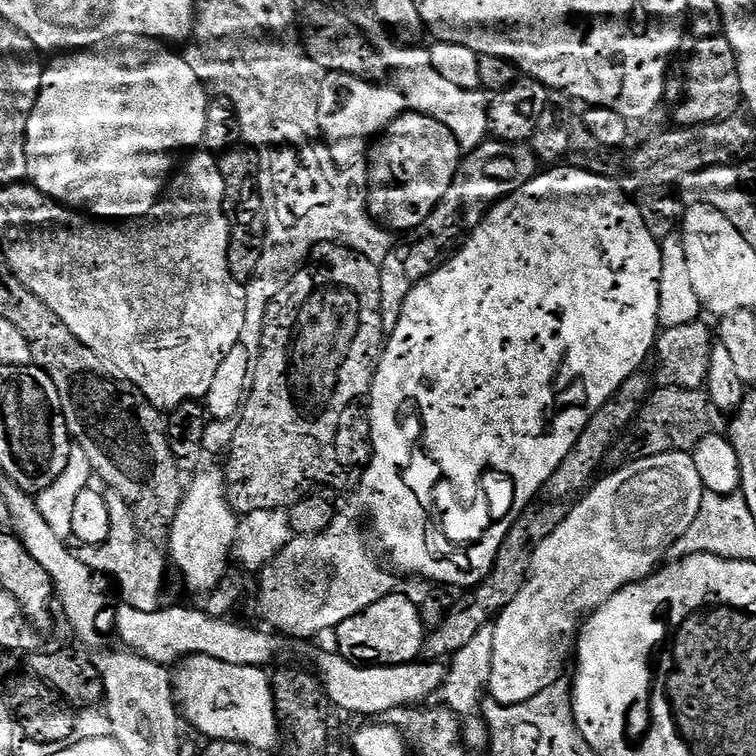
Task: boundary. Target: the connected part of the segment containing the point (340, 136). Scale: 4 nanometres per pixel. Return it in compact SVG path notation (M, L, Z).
M329 72L321 79L318 98L320 135L332 149L334 162L341 170L355 169L356 164L365 159L370 141L379 137L405 111L404 99L395 86L381 86L341 72Z

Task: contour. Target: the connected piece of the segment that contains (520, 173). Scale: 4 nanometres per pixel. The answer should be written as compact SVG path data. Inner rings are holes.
M489 138L461 159L460 169L454 174L454 182L450 182L450 190L446 190L440 205L430 213L426 222L407 233L401 239L404 241L401 244L399 241L380 263L382 322L385 333L392 333L398 326L402 306L410 290L414 290L418 282L425 280L430 273L437 272L460 251L461 237L474 224L471 216L483 217L486 206L491 206L497 200L502 200L511 192L526 186L526 182L533 180L536 175L538 161L528 144L508 144L504 140Z

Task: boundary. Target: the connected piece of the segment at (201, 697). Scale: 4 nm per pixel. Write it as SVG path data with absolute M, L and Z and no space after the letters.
M190 656L179 661L175 669L174 691L183 719L187 723L189 720L208 740L242 742L253 750L281 743L272 682L264 668L230 666L230 662L218 662L218 658Z

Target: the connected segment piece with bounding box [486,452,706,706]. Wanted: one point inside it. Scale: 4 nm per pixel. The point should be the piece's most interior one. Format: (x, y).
(620, 529)

